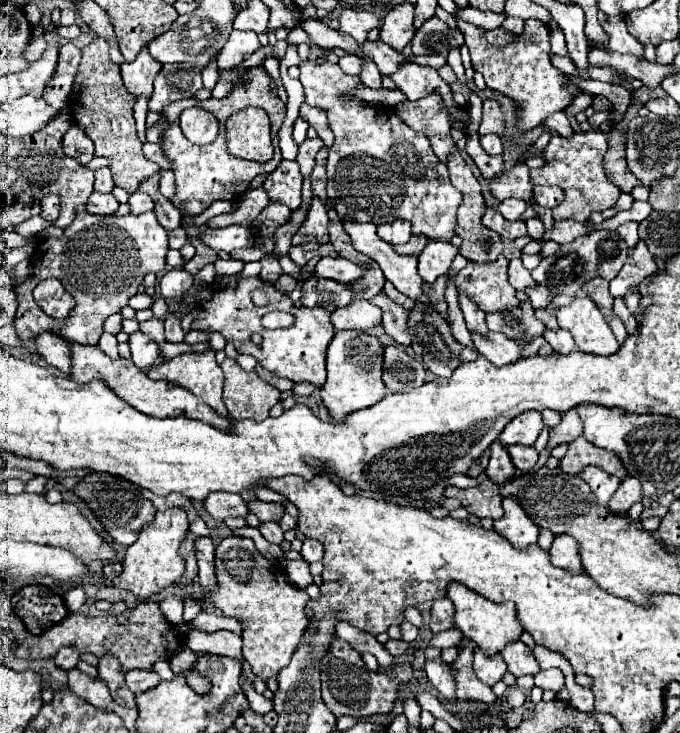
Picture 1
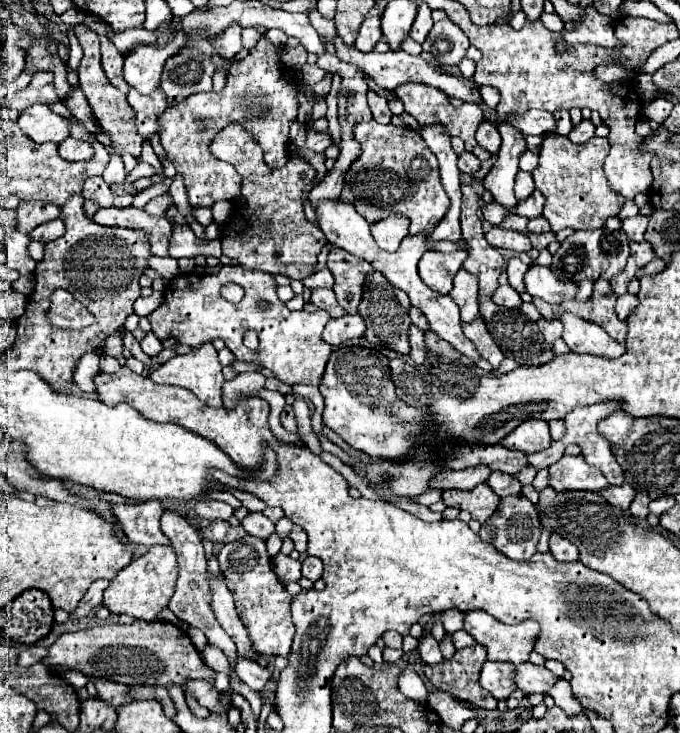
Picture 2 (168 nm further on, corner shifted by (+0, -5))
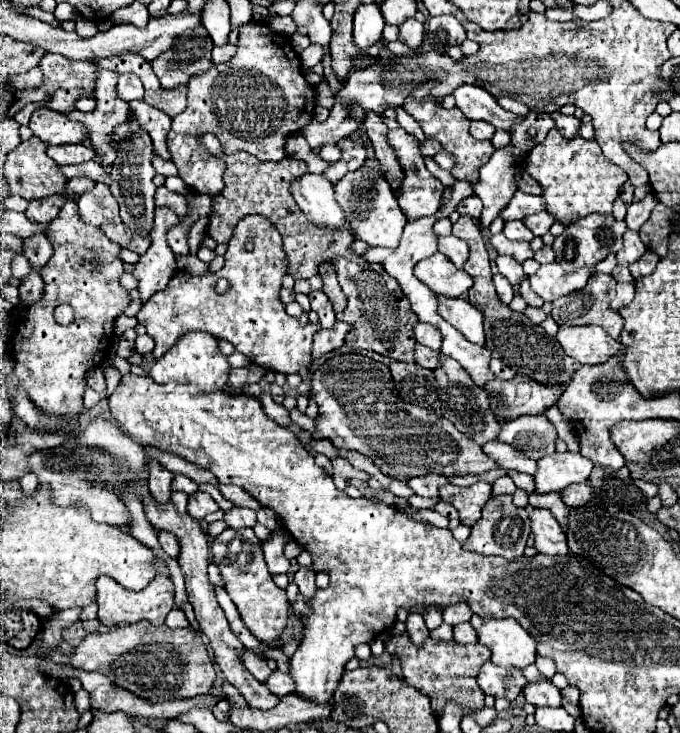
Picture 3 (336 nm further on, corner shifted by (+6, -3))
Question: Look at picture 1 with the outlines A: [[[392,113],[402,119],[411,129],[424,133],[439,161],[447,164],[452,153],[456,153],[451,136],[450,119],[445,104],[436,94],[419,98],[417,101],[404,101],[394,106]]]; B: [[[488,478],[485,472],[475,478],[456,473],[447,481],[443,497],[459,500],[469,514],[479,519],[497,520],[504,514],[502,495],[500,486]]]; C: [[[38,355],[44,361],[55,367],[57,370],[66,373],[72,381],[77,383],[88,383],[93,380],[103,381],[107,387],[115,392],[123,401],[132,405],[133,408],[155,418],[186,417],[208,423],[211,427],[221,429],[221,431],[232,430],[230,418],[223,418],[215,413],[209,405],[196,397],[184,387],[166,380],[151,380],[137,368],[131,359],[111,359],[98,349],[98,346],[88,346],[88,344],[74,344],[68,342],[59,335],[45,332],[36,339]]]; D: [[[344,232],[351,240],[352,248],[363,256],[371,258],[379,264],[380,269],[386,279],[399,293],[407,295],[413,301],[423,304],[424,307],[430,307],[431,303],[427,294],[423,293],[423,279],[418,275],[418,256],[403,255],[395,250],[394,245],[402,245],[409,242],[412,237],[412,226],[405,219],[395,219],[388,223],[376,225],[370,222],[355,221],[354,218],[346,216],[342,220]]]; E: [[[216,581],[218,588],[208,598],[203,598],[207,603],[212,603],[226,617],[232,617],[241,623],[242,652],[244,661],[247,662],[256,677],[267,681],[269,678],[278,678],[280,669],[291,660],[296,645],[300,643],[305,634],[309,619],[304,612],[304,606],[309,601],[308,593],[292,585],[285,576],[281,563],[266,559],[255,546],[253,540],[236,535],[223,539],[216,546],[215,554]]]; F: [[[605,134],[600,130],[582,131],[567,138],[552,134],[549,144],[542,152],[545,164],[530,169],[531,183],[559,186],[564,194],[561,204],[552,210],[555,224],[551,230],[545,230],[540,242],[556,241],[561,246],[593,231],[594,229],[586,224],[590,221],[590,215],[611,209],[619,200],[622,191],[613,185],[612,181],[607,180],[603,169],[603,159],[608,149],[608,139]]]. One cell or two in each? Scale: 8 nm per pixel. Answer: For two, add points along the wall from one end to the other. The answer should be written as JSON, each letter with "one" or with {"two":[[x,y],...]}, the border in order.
{"A":"one","B":{"two":[[487,479],[485,478],[468,488],[448,486]]},"C":{"two":[[71,343],[70,359],[70,375]]},"D":{"two":[[376,226],[376,233],[393,246]]},"E":"one","F":{"two":[[555,222],[562,219],[574,219],[585,222]]}}

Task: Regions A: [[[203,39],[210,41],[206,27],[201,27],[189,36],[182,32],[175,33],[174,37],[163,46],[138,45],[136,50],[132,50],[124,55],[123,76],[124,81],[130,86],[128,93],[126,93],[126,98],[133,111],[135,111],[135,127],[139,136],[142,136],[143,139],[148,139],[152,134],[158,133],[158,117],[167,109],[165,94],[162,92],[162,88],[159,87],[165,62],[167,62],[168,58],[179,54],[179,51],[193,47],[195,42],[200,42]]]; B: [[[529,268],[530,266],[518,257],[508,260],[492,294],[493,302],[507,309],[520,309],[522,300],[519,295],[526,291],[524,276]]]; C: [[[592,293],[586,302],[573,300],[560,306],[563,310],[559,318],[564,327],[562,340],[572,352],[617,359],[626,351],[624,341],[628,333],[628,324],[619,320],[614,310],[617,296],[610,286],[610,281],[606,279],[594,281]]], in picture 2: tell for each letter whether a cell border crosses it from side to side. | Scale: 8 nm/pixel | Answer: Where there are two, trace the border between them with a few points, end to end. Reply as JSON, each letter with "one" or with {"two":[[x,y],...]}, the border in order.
{"A":{"two":[[130,87],[132,86],[145,94],[158,87]]},"B":{"two":[[505,270],[508,283],[519,294]]},"C":{"two":[[563,311],[570,310],[576,315],[587,318],[602,327],[617,341],[623,343]]}}

